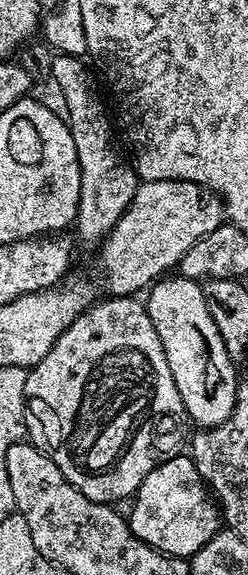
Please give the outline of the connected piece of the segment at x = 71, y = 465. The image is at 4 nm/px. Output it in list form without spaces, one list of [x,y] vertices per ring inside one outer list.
[[[107,296],[107,301],[95,300],[90,308],[77,317],[73,323],[56,339],[52,351],[40,359],[26,374],[24,383],[24,395],[26,396],[26,412],[24,414],[24,429],[29,440],[37,447],[52,463],[56,463],[58,470],[64,475],[80,495],[84,495],[93,501],[105,501],[107,503],[119,503],[125,499],[133,498],[137,493],[140,483],[160,463],[179,456],[183,452],[184,442],[187,440],[186,425],[188,418],[186,408],[180,399],[180,391],[176,391],[176,383],[172,379],[172,371],[168,367],[168,359],[164,355],[164,347],[160,343],[160,335],[156,335],[156,327],[152,327],[152,319],[148,319],[148,311],[141,300],[133,296],[115,297]]]

